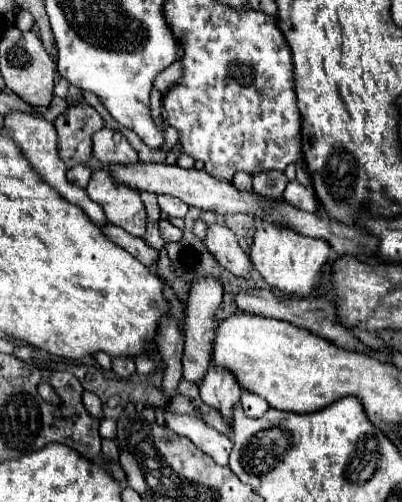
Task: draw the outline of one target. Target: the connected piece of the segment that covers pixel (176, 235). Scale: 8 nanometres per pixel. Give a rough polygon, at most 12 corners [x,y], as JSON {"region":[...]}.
{"region":[[165,219],[159,221],[159,231],[167,243],[179,241],[181,229]]}

